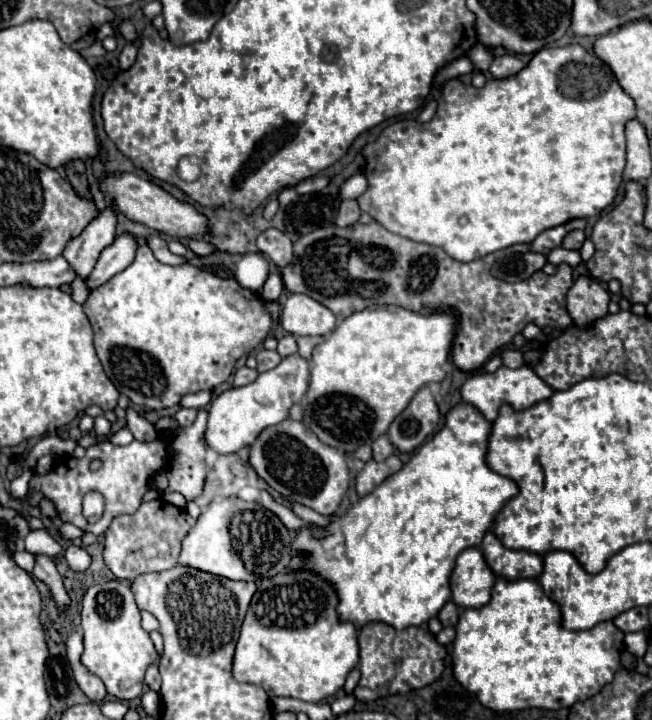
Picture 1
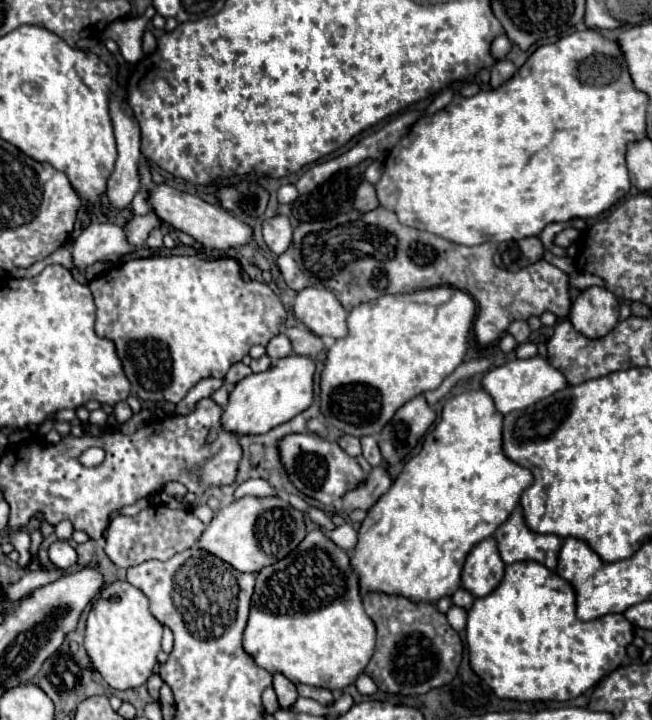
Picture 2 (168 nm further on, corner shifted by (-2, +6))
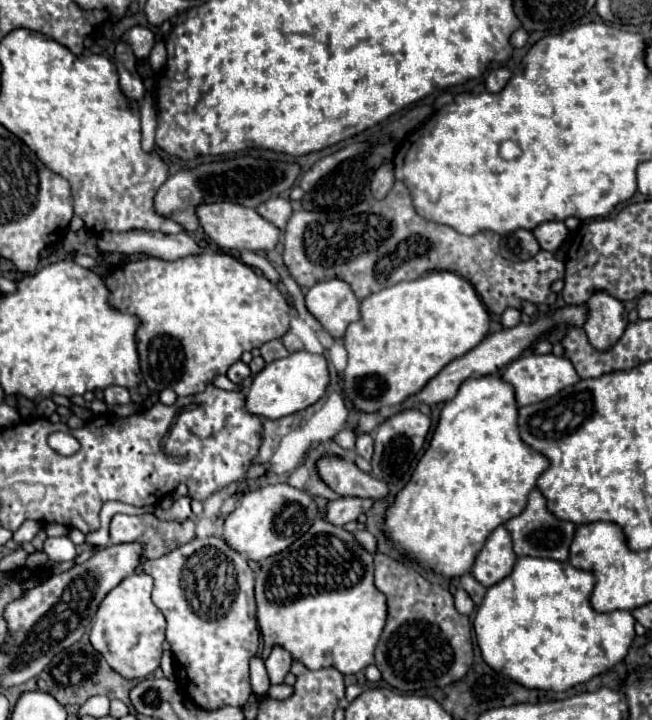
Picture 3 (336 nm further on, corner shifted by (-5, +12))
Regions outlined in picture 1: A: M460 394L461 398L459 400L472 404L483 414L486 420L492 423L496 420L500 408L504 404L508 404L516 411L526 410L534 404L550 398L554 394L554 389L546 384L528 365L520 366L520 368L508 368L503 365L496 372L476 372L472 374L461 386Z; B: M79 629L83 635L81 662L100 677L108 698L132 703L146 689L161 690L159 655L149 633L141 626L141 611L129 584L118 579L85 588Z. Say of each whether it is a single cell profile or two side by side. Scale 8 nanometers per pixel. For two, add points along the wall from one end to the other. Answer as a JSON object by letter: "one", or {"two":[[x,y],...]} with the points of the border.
{"A":"one","B":{"two":[[157,663],[153,663],[144,672],[143,681],[146,688]]}}

